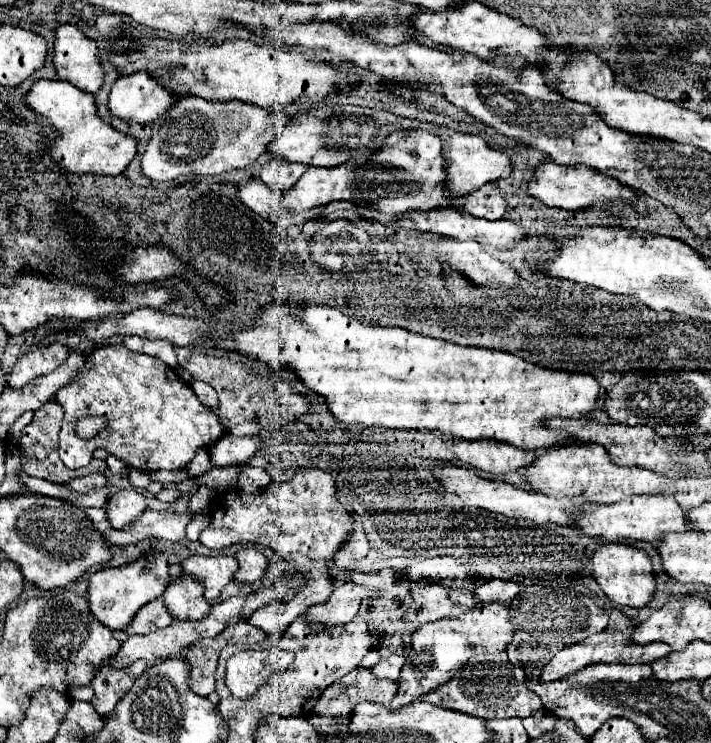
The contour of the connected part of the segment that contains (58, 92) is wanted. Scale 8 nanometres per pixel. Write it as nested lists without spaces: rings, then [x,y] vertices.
[[[39,79],[25,95],[25,105],[37,115],[45,117],[55,129],[55,139],[49,139],[51,157],[71,173],[93,175],[121,175],[137,151],[133,137],[127,137],[107,125],[95,109],[95,97],[73,87],[67,81]]]

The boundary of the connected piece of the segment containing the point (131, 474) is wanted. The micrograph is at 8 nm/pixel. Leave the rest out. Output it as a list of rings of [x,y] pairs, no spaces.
[[[128,467],[128,478],[132,485],[137,488],[146,489],[151,483],[148,472],[133,467]]]

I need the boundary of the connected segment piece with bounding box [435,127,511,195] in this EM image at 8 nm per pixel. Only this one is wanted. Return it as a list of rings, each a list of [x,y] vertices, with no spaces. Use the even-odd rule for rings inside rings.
[[[435,127],[435,133],[443,139],[443,145],[447,145],[447,163],[449,163],[449,181],[451,183],[449,183],[449,187],[445,187],[445,191],[449,191],[449,195],[467,195],[489,181],[509,175],[509,169],[511,169],[509,157],[503,151],[495,151],[495,149],[487,147],[481,137],[457,133],[453,129],[443,129],[443,127]]]

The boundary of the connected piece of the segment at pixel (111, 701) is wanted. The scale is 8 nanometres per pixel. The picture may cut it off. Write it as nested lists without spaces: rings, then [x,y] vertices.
[[[145,661],[131,663],[125,669],[113,669],[105,665],[99,669],[95,679],[89,683],[89,687],[95,691],[95,697],[91,705],[99,715],[109,715],[113,713],[115,705],[125,697],[125,693],[133,687],[133,683],[141,677],[141,673],[147,669]]]

